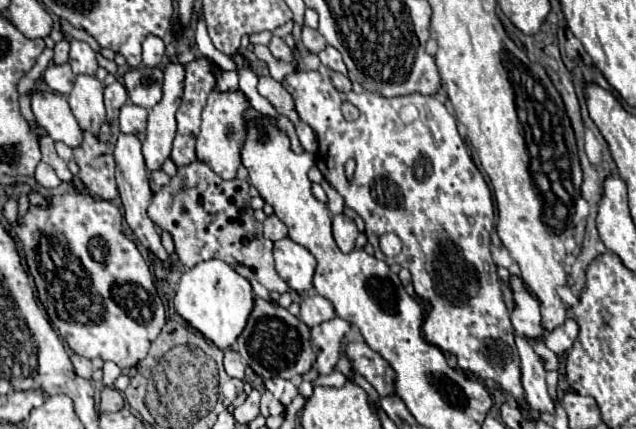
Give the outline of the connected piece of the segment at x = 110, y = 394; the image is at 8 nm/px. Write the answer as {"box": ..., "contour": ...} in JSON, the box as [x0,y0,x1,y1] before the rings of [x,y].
{"box":[99,387,125,413],"contour":[[[105,387],[101,391],[101,403],[99,403],[99,411],[101,413],[111,413],[111,411],[119,411],[125,405],[123,395],[115,389],[115,387]]]}

